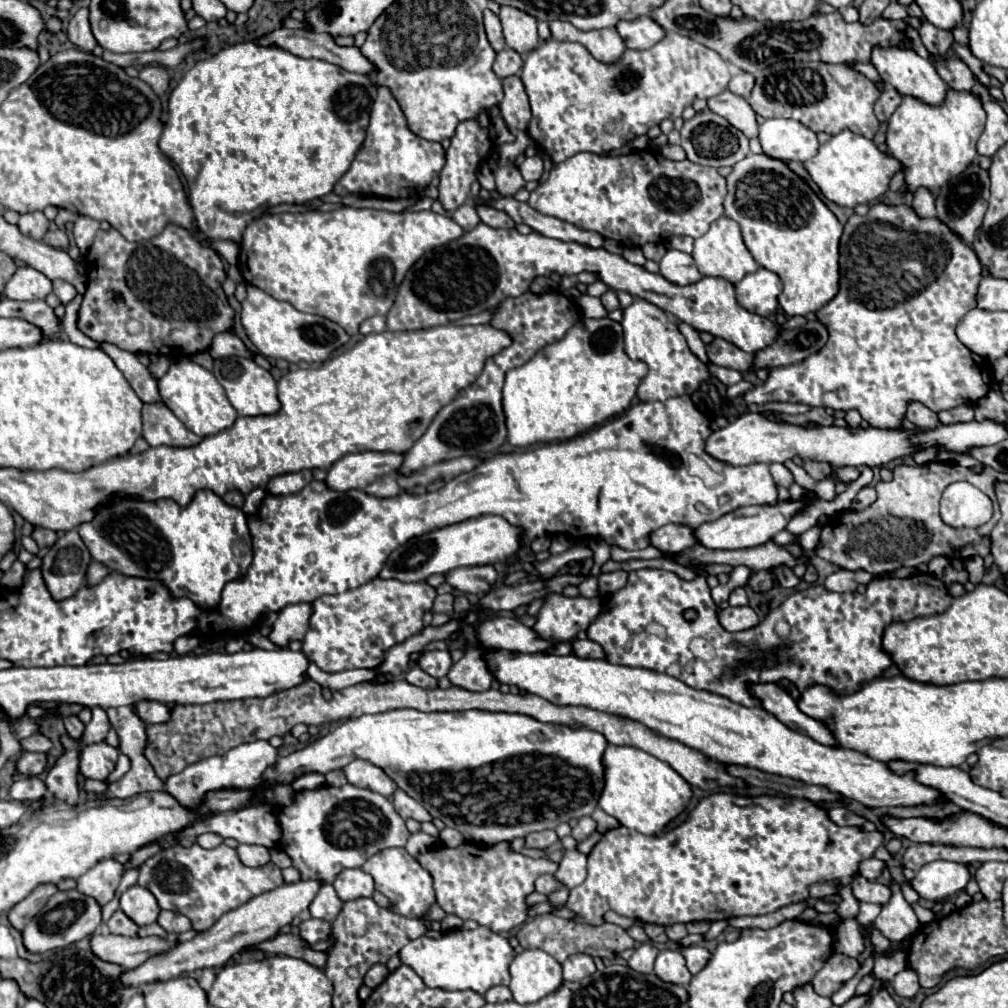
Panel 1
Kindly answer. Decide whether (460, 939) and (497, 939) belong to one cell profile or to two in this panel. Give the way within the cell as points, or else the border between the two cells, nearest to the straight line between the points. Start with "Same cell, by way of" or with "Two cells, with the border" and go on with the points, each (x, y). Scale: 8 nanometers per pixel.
Same cell, by way of (467, 942), (471, 935), (492, 944)

